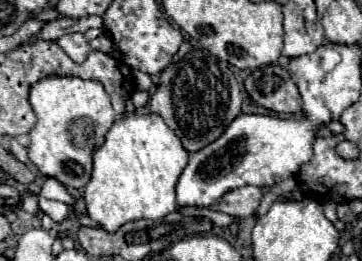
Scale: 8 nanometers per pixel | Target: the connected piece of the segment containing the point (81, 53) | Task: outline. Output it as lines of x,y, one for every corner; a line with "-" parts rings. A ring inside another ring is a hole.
67,34
67,36
61,36
57,40
57,44
67,52
67,56
73,62
83,62
87,58
87,54
91,52
89,40
83,34

